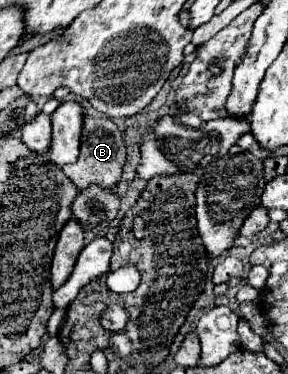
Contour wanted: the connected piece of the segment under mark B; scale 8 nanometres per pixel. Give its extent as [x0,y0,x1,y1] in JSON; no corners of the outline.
[61,114,127,190]

